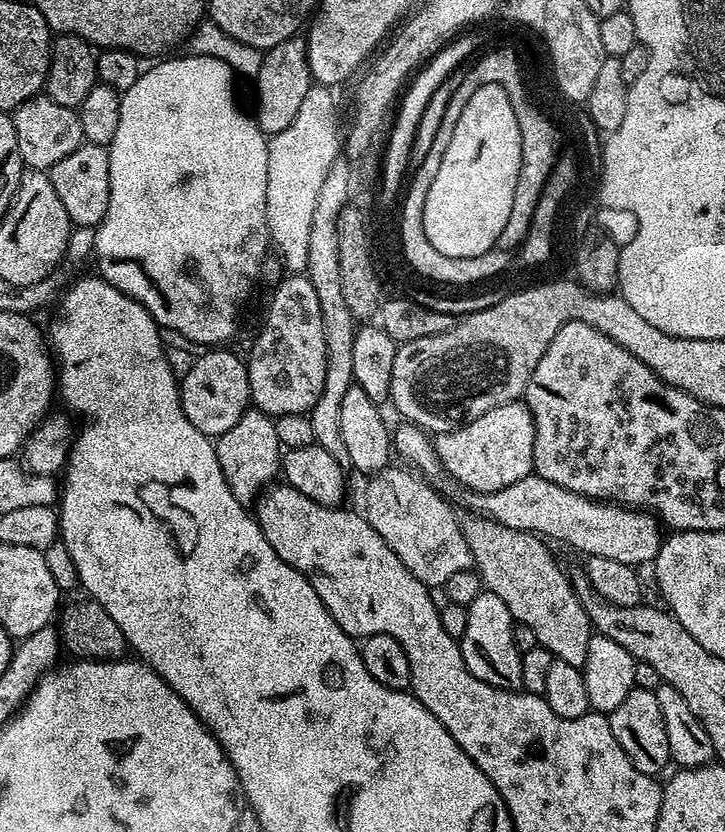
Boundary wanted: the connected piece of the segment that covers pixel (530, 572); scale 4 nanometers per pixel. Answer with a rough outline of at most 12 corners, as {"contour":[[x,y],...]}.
{"contour":[[461,528],[483,587],[581,669],[594,629],[535,533]]}

